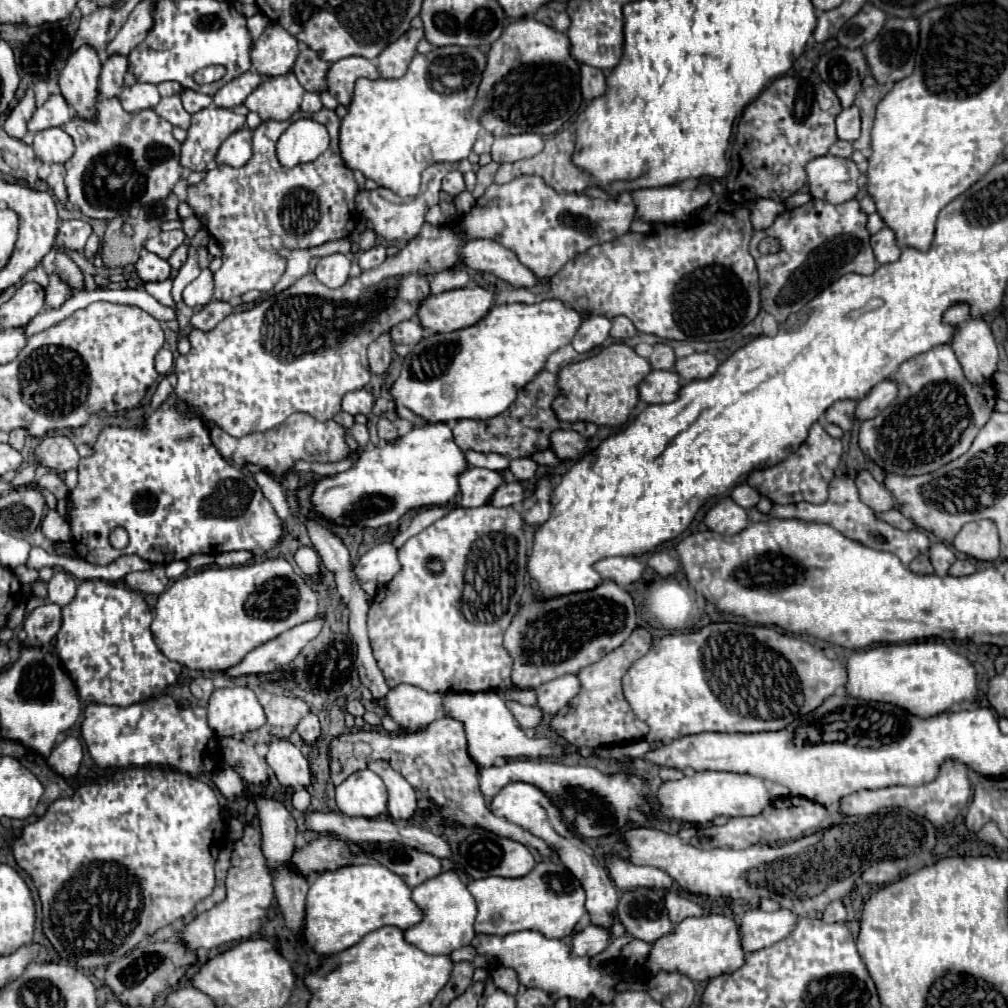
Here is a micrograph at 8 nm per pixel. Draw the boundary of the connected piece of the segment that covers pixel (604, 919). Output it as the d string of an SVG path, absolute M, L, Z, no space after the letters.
M512 782L492 798L488 808L490 808L490 812L494 812L494 816L506 818L508 822L518 824L518 826L526 828L528 832L532 832L534 836L538 836L538 838L546 840L548 844L552 844L556 848L562 864L576 876L576 880L582 884L582 888L586 892L586 912L590 916L590 922L594 926L606 928L606 930L610 930L614 926L614 912L616 912L616 904L618 904L618 894L616 894L616 888L614 888L610 876L606 874L606 868L594 858L592 848L588 844L584 844L570 830L570 826L562 820L558 808L546 798L544 792L540 792L532 784Z

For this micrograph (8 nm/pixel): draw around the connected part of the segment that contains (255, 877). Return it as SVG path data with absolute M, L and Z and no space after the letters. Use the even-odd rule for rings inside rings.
M246 826L244 836L238 842L234 842L230 870L226 876L224 902L216 904L212 910L202 912L192 922L188 922L184 926L184 930L180 932L180 942L186 944L190 950L198 950L198 948L210 950L210 948L226 944L226 942L246 940L260 930L262 918L266 916L266 912L272 904L272 898L274 898L272 876L264 862L262 850L260 850L260 832L252 826ZM244 860L246 860L246 868L244 868Z

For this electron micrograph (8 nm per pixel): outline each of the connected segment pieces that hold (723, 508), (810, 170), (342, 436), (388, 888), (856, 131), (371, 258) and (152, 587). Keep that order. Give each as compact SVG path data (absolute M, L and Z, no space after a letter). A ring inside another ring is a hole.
M730 496L718 500L704 516L704 524L718 534L738 534L748 526L748 514Z
M820 156L806 166L810 194L830 204L842 204L852 200L858 192L860 172L850 158Z
M292 414L276 428L270 428L266 432L254 432L254 434L248 434L242 438L234 438L214 426L210 430L210 438L214 440L214 446L218 448L220 456L230 460L232 464L240 466L244 462L254 462L254 464L268 468L274 476L282 476L288 468L294 466L296 460L338 462L350 454L350 448L346 444L346 428L344 426L336 424L334 420L318 422L306 414ZM308 446L312 448L312 452L308 452Z
M352 864L352 866L342 866L338 870L322 872L314 880L306 896L306 924L302 928L302 940L306 940L304 948L310 948L318 956L330 956L354 946L362 936L382 926L396 926L406 930L418 924L424 914L412 902L410 894L412 890L404 884L404 880L380 864L362 864L362 866Z
M856 106L842 110L836 118L836 130L840 140L854 142L860 136L860 110Z
M374 246L374 248L370 248L370 250L360 254L358 264L360 264L362 270L372 270L378 264L382 264L384 260L386 260L386 248L384 246Z
M156 566L156 568L146 570L146 572L132 572L124 578L124 582L132 590L138 590L142 594L162 594L166 584L168 584L168 578L164 574L164 568Z

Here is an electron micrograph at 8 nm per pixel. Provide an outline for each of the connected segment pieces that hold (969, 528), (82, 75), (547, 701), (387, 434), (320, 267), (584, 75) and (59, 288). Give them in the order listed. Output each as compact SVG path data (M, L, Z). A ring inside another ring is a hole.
M992 520L968 522L962 526L952 546L976 560L996 560L1000 556L998 530Z
M82 46L68 58L60 72L60 90L66 102L76 110L80 118L94 118L98 80L100 80L100 58L90 46Z
M574 674L560 676L556 680L550 680L536 688L536 704L546 714L556 714L560 708L564 708L580 690L580 682Z
M384 416L378 420L378 436L380 436L380 440L384 440L384 442L392 442L392 440L398 438L398 432L396 432L394 424L392 424L390 420L386 420Z
M330 254L318 260L314 274L316 278L328 286L328 288L338 288L348 280L348 272L350 272L350 260L344 254Z
M580 66L580 88L582 88L582 98L586 102L602 96L606 92L606 78L600 68L594 66Z
M56 274L48 276L48 286L44 290L46 290L46 306L50 308L60 308L74 294L74 290Z

